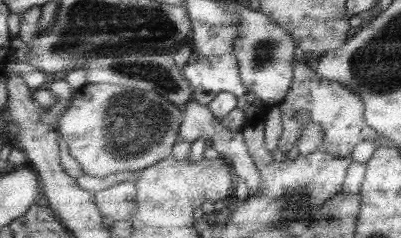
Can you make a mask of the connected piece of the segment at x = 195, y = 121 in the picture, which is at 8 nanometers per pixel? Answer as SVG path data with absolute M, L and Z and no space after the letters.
M196 98L182 110L184 112L184 120L182 120L182 132L180 132L180 140L182 142L198 142L198 140L210 140L210 142L214 142L214 150L216 152L220 152L220 156L224 158L224 160L230 160L230 164L232 164L232 168L234 168L234 180L236 180L236 184L238 182L246 182L246 186L250 188L250 196L258 196L258 192L262 190L262 184L264 184L264 180L262 180L262 176L260 176L260 170L258 170L258 164L256 164L256 160L252 158L252 154L250 154L250 148L248 148L248 144L246 144L246 136L244 134L238 134L238 132L230 132L228 128L224 128L222 126L222 120L220 118L216 118L214 116L214 112L212 112L212 108L210 106L204 106L204 104L200 104Z

